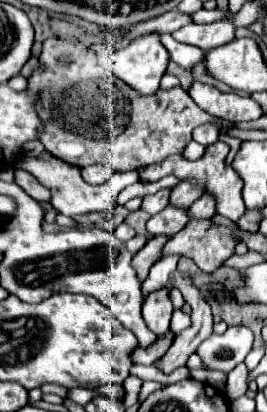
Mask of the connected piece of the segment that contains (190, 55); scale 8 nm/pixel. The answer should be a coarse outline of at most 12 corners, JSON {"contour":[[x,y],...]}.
{"contour":[[169,33],[161,35],[171,59],[191,69],[203,61],[199,47],[177,43]]}

